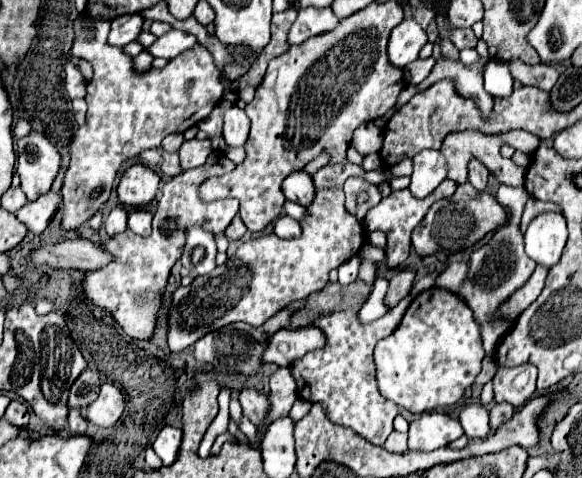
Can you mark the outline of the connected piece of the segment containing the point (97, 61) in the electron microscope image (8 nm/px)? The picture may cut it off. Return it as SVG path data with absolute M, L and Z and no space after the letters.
M97 19L83 25L85 29L93 29L93 35L75 35L71 53L93 65L93 79L87 83L87 121L71 141L71 163L61 187L63 233L81 229L103 207L125 159L137 157L145 149L155 149L167 135L185 133L203 121L219 105L225 91L215 61L203 45L183 51L183 55L177 55L159 71L149 69L143 75L135 75L131 69L133 59L121 47L107 45L109 21Z

